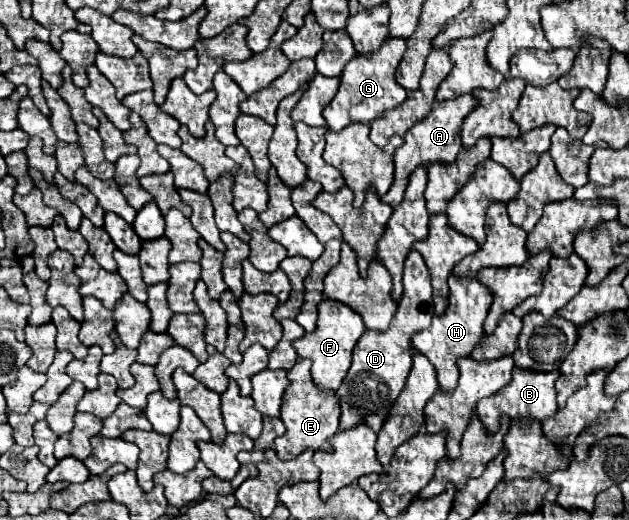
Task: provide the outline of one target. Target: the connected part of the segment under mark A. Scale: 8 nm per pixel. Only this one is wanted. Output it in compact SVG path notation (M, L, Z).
M471 94L457 96L457 100L445 100L445 104L435 104L433 110L429 112L429 116L425 116L425 120L421 120L421 124L415 124L413 128L409 128L409 132L405 132L403 144L395 150L395 182L393 182L391 190L381 198L383 202L391 204L393 208L397 208L401 204L403 192L409 182L409 174L417 166L429 166L433 162L453 162L457 158L459 150L463 148L461 124L475 106L477 106L477 98Z

